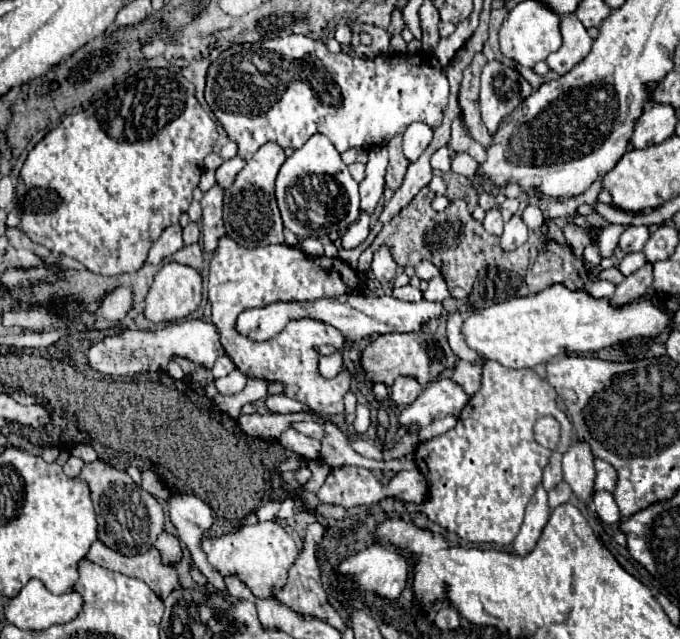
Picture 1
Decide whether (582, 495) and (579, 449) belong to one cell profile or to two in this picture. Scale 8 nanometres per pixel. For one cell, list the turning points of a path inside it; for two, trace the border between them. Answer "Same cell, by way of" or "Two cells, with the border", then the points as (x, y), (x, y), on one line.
Same cell, by way of (584, 493)

